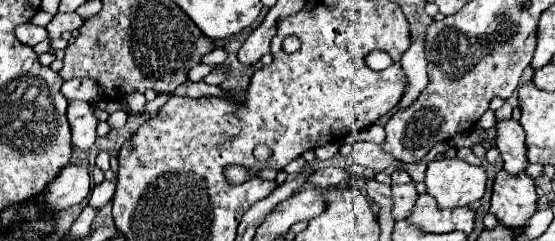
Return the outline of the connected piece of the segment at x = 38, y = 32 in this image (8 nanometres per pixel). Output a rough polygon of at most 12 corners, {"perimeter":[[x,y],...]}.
{"perimeter":[[36,24],[16,28],[22,44],[36,46],[48,38],[48,30]]}

